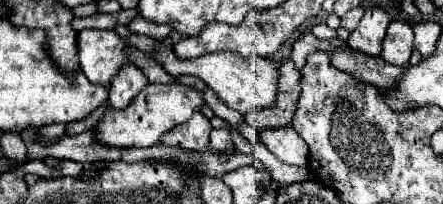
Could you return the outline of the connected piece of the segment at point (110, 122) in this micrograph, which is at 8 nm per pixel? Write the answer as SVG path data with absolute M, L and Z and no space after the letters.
M146 85L126 109L106 107L96 123L96 141L106 147L152 147L166 131L188 121L194 111L200 111L202 105L202 95L186 85Z

